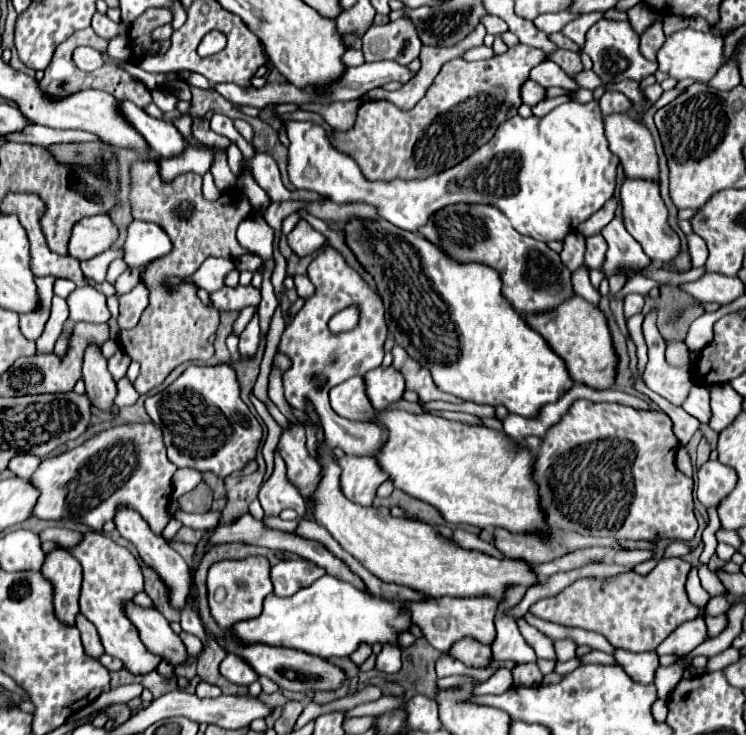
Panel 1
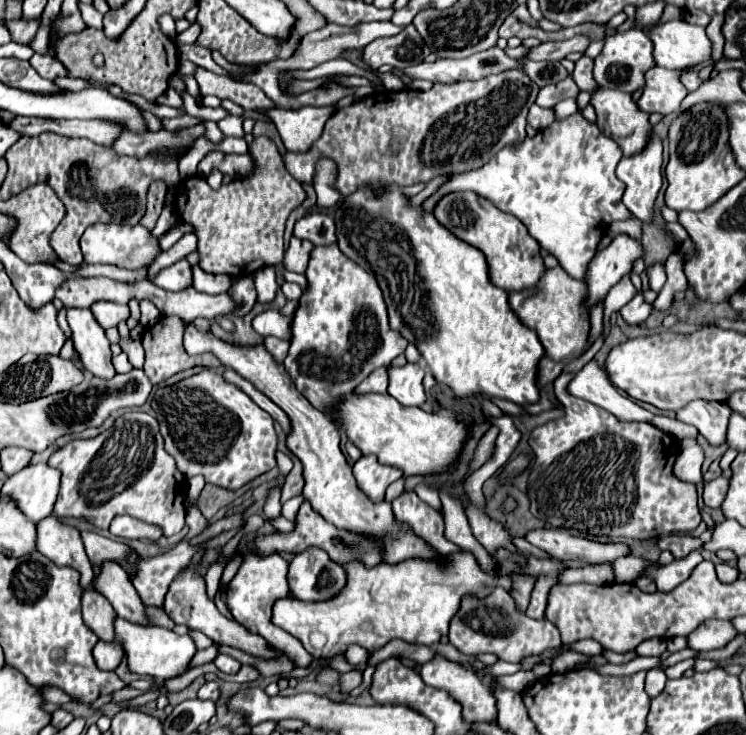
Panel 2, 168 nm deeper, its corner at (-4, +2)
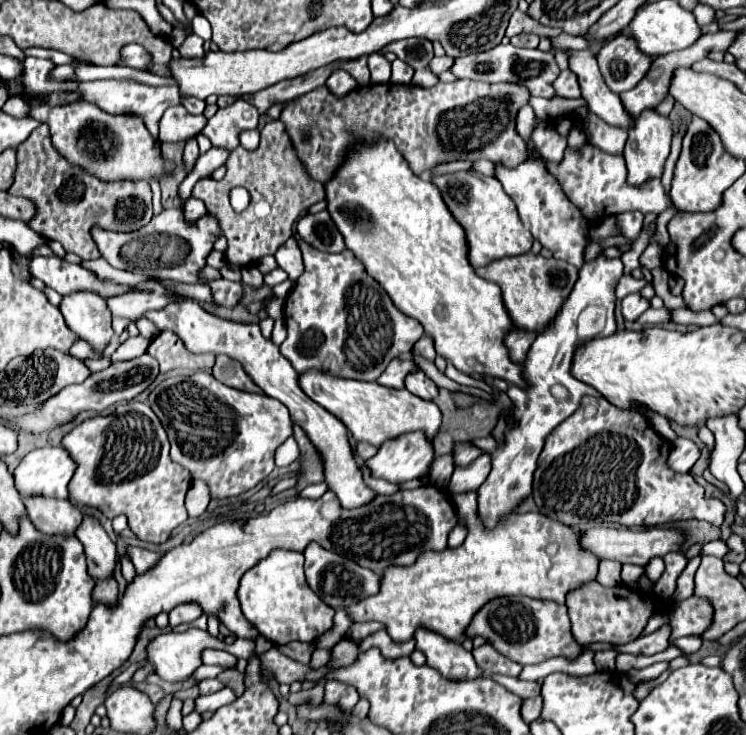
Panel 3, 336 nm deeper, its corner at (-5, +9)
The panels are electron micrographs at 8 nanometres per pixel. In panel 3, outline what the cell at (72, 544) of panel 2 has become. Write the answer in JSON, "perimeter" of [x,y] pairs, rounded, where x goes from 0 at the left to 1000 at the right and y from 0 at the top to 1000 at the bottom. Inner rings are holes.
{"perimeter":[[[34,678],[36,702],[60,727],[98,727],[109,713],[109,694],[92,680]]]}

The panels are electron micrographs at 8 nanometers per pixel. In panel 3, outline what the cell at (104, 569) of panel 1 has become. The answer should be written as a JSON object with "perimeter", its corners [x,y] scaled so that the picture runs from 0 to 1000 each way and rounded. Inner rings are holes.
{"perimeter":[[[256,854],[245,863],[221,860],[202,871],[197,882],[200,901],[210,909],[210,917],[224,928],[251,925],[267,906],[267,887],[277,879],[296,879],[291,868],[283,868],[277,860]]]}

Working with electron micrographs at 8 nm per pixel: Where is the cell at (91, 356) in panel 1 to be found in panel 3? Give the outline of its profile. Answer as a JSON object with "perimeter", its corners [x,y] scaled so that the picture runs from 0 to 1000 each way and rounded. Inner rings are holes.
{"perimeter":[[[111,395],[106,400],[90,400],[84,403],[79,422],[101,454],[119,465],[133,482],[141,476],[151,457],[149,446],[149,424],[143,422],[143,414],[133,400],[122,400],[119,395]]]}

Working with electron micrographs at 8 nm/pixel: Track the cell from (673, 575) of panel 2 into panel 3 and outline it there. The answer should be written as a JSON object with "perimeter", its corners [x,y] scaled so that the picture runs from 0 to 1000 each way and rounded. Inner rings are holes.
{"perimeter":[[[972,735],[950,737],[950,740],[945,740],[945,746],[942,746],[942,756],[945,756],[945,754],[953,754],[953,756],[961,756],[961,759],[969,759],[975,751],[977,751],[977,746],[975,746]]]}

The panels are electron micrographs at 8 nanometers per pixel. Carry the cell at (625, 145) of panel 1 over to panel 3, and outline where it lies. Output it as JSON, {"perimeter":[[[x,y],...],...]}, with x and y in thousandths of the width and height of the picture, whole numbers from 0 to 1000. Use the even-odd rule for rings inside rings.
{"perimeter":[[[784,65],[784,68],[763,68],[763,93],[773,101],[779,128],[790,139],[790,150],[808,161],[819,171],[843,174],[849,161],[840,158],[835,150],[832,133],[822,128],[803,98],[800,90],[800,71]]]}

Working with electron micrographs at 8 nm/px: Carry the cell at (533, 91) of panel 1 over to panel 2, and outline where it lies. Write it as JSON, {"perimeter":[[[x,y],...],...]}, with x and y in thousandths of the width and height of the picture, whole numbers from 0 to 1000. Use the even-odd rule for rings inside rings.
{"perimeter":[[[761,105],[761,107],[756,107],[756,110],[751,110],[751,113],[727,118],[724,127],[721,127],[718,140],[721,140],[724,146],[743,146],[743,143],[745,143],[748,137],[753,137],[753,135],[772,132],[775,124],[777,124],[777,121],[775,121],[772,113],[767,110],[767,105]]]}

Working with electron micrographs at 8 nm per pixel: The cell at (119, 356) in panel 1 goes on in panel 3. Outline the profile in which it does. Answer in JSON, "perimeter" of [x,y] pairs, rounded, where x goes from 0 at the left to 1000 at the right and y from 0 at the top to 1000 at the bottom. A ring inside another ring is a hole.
{"perimeter":[[[192,457],[170,460],[170,463],[154,476],[154,482],[149,484],[149,490],[178,490],[178,487],[194,482],[194,479],[197,479],[197,471],[200,471],[200,463],[194,463]]]}

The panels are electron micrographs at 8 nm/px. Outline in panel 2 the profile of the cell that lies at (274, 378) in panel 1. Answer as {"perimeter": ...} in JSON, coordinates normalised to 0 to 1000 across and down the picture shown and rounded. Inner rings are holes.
{"perimeter":[[[357,459],[354,461],[354,472],[367,486],[370,494],[378,494],[381,486],[383,486],[383,480],[386,480],[386,464],[378,464],[373,459]]]}

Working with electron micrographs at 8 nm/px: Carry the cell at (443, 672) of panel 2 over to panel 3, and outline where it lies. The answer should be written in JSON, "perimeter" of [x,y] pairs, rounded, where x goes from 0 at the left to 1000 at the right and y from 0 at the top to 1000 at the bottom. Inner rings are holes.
{"perimeter":[[[559,857],[556,860],[559,884],[572,893],[572,903],[602,925],[634,925],[647,920],[639,909],[634,890],[626,887],[618,873],[594,868],[580,857]]]}

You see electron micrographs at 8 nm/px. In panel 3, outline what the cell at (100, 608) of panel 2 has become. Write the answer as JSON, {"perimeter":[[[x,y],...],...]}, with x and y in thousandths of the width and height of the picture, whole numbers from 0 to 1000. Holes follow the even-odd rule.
{"perimeter":[[[154,784],[146,786],[146,789],[138,789],[138,792],[130,792],[130,795],[127,795],[127,803],[125,803],[125,819],[154,822],[154,819],[157,819],[157,811],[160,811],[160,800],[157,800]]]}

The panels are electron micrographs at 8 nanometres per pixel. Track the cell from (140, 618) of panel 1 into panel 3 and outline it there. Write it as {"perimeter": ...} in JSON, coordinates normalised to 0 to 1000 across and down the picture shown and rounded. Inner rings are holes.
{"perimeter":[[[111,699],[111,707],[109,707],[106,718],[101,721],[101,729],[106,732],[106,737],[114,746],[119,781],[127,789],[146,786],[151,781],[151,773],[154,773],[157,743],[143,729],[135,710],[119,699]]]}

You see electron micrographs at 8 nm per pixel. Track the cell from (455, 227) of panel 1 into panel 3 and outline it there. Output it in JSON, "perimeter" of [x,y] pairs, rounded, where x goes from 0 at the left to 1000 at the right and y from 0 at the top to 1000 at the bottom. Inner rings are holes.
{"perimeter":[[[626,231],[626,234],[580,239],[578,248],[588,253],[599,283],[623,313],[626,351],[631,362],[650,362],[666,351],[693,348],[712,340],[714,321],[698,302],[688,272],[677,264],[666,242],[655,242],[637,231]]]}

